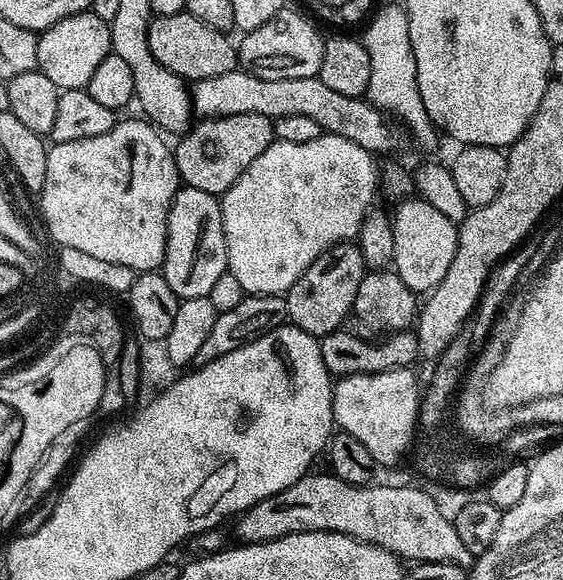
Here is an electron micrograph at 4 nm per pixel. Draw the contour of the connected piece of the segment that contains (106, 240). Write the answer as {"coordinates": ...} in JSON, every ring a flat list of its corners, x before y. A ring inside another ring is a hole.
{"coordinates":[[122,117,111,128,111,132,103,132,103,136,87,136,87,140,53,142,47,149,47,180,43,180,43,188,39,192,39,214,43,222,45,218,45,226,49,229,50,236,57,241,58,247,79,248,79,252,87,252,87,256,96,256,99,260,111,260,111,264,123,264,135,272,153,272,165,261,167,216,173,197,177,195,179,189,179,175,177,159,171,146,164,142,166,139,148,121,137,118]]}

